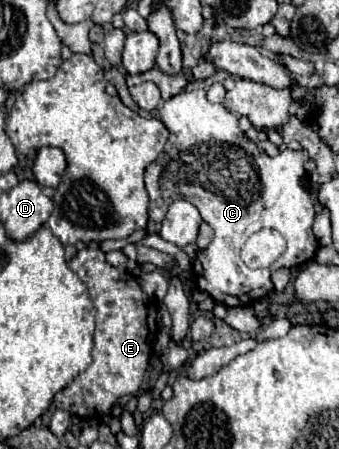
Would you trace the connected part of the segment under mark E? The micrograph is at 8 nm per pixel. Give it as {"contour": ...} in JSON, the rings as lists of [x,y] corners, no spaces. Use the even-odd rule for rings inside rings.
{"contour":[[[86,247],[76,253],[68,267],[80,277],[88,287],[90,299],[96,307],[96,331],[94,331],[94,349],[92,365],[80,373],[72,385],[62,389],[54,397],[56,409],[68,411],[78,417],[86,417],[86,411],[106,413],[116,399],[136,393],[140,389],[144,371],[154,354],[154,344],[159,327],[157,325],[157,308],[151,305],[147,297],[144,305],[144,293],[136,279],[130,273],[122,273],[116,267],[108,265],[104,253],[96,247]]]}

